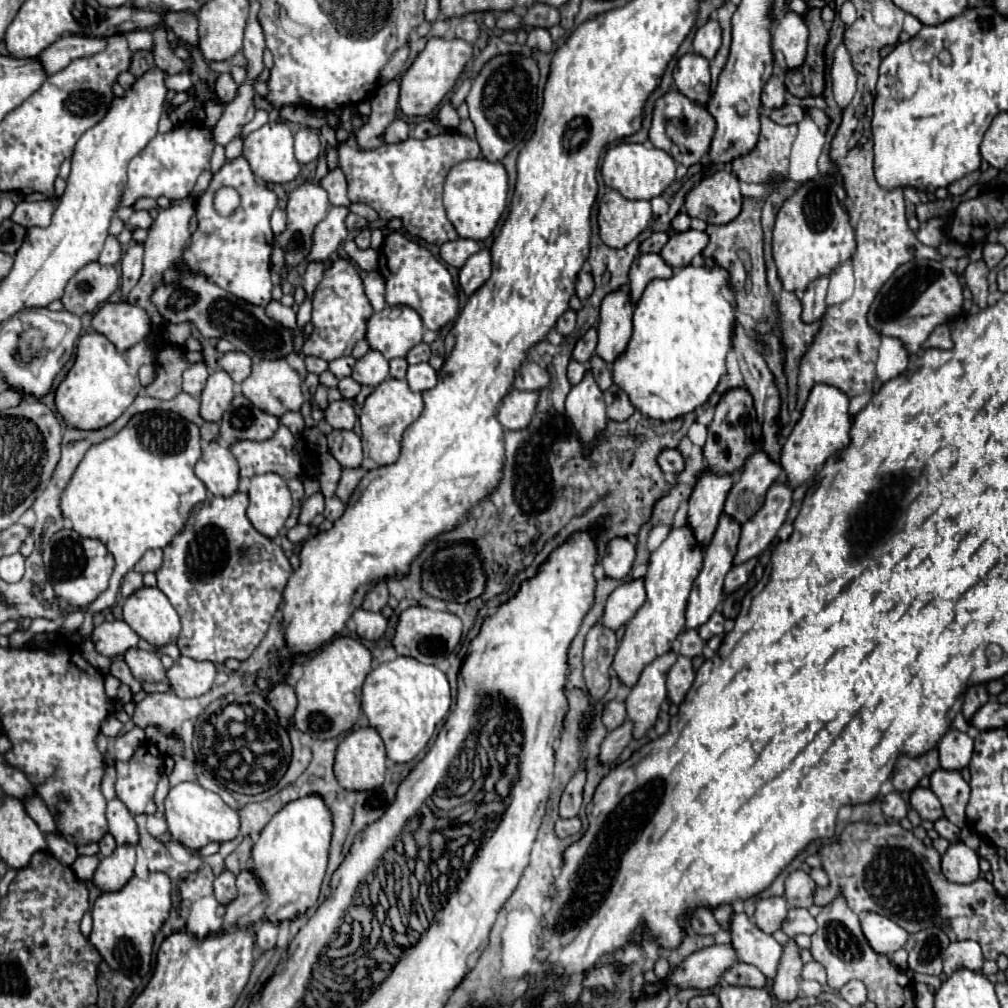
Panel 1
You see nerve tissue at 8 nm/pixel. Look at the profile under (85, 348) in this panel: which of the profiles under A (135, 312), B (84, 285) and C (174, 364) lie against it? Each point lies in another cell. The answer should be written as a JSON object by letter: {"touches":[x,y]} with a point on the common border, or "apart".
{"A":{"touches":[114,344]},"B":"apart","C":{"touches":[164,345]}}

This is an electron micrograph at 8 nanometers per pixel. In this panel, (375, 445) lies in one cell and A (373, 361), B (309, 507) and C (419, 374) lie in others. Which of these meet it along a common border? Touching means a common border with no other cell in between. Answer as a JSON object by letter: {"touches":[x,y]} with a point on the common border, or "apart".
{"A":{"touches":[381,382]},"B":"apart","C":{"touches":[411,388]}}

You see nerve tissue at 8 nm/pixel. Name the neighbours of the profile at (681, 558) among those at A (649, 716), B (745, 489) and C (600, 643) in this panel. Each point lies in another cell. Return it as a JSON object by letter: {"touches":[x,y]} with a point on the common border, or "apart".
{"A":{"touches":[649,664]},"B":"apart","C":{"touches":[614,656]}}

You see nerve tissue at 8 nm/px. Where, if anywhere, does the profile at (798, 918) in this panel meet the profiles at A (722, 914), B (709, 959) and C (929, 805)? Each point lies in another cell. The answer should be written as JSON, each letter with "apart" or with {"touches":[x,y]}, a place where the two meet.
{"A":"apart","B":"apart","C":"apart"}

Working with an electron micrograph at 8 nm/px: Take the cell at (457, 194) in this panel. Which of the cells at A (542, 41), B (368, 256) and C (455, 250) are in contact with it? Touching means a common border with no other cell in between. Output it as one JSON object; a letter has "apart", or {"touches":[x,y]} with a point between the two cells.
{"A":"apart","B":"apart","C":{"touches":[470,238]}}

